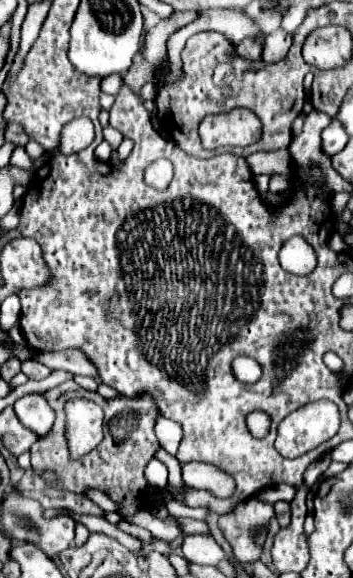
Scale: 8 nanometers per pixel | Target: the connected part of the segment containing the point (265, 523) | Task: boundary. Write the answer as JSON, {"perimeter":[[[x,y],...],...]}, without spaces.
{"perimeter":[[[247,498],[233,512],[219,516],[219,528],[239,562],[259,560],[263,548],[255,544],[255,534],[269,528],[271,518],[273,506],[263,504],[257,498]]]}

